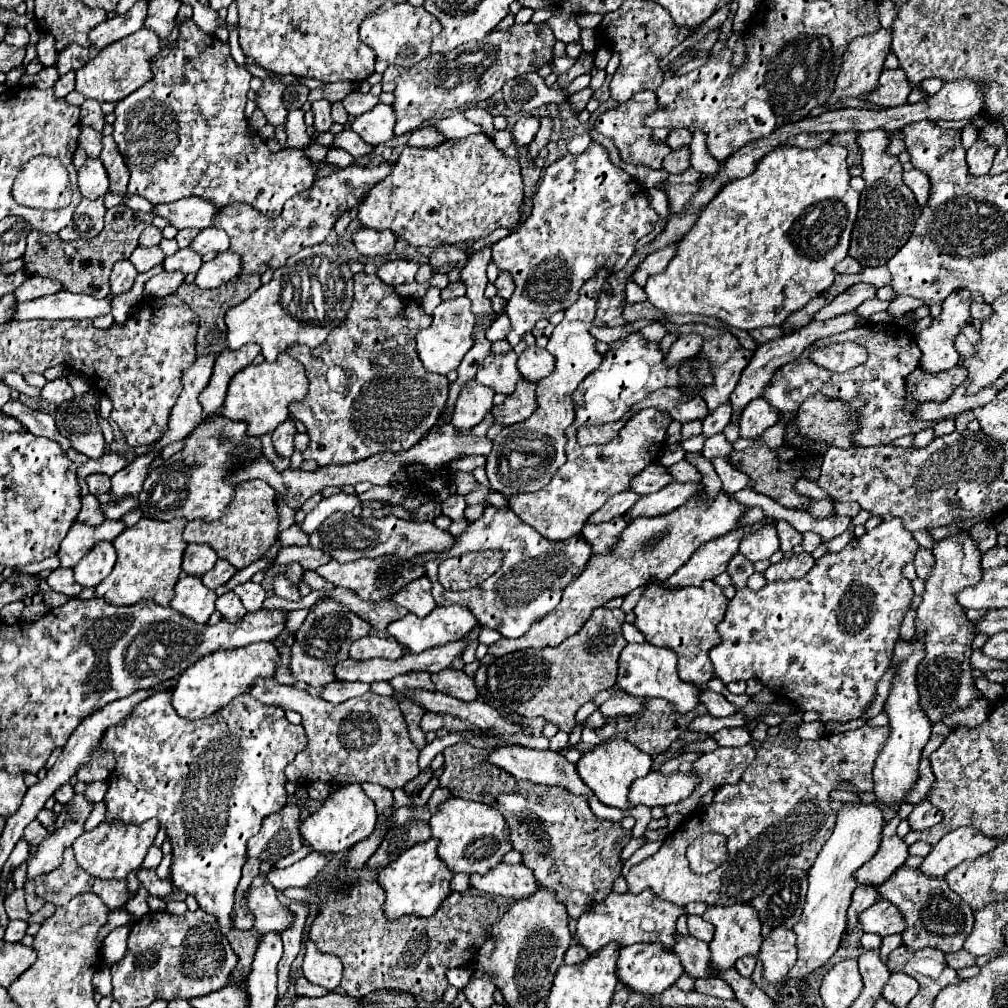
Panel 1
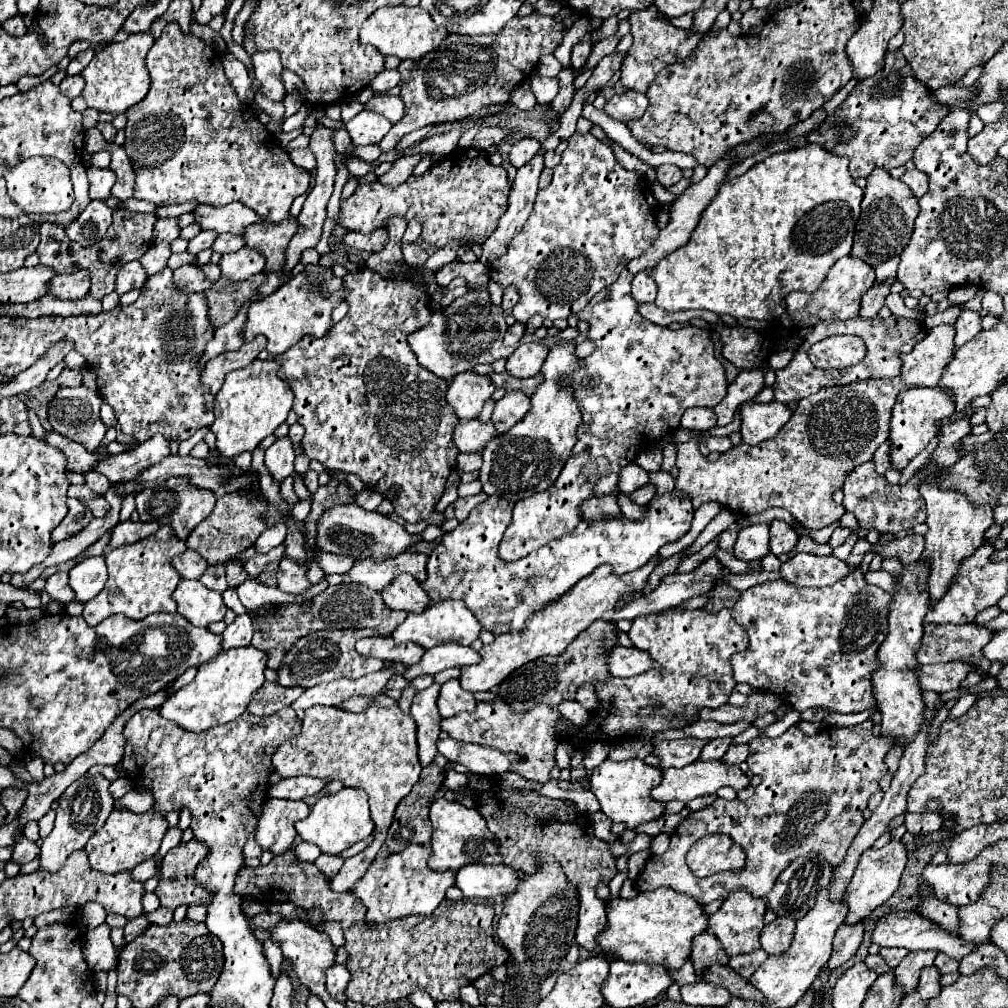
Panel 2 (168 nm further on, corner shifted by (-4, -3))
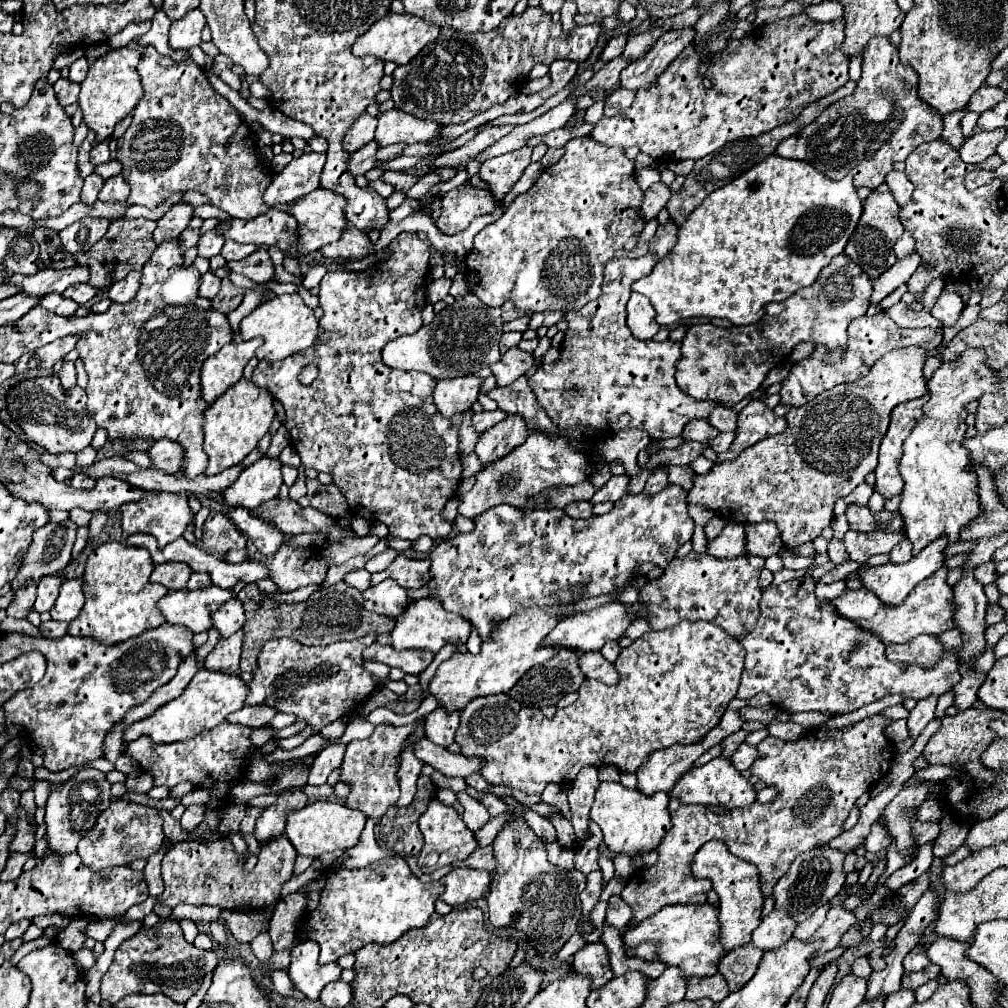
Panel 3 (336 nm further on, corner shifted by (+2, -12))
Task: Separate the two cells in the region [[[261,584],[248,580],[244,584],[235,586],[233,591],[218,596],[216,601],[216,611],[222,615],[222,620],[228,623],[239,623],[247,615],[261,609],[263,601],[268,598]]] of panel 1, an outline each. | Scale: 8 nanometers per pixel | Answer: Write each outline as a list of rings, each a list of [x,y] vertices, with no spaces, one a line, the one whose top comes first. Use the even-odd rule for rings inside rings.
[[[252,580],[235,586],[232,592],[239,596],[239,599],[243,603],[243,607],[245,607],[248,613],[253,613],[261,609],[263,601],[270,595],[269,592],[263,589],[261,584],[252,582]]]
[[[232,591],[223,594],[223,596],[218,596],[216,611],[220,612],[222,620],[232,624],[239,623],[248,613],[239,596]]]

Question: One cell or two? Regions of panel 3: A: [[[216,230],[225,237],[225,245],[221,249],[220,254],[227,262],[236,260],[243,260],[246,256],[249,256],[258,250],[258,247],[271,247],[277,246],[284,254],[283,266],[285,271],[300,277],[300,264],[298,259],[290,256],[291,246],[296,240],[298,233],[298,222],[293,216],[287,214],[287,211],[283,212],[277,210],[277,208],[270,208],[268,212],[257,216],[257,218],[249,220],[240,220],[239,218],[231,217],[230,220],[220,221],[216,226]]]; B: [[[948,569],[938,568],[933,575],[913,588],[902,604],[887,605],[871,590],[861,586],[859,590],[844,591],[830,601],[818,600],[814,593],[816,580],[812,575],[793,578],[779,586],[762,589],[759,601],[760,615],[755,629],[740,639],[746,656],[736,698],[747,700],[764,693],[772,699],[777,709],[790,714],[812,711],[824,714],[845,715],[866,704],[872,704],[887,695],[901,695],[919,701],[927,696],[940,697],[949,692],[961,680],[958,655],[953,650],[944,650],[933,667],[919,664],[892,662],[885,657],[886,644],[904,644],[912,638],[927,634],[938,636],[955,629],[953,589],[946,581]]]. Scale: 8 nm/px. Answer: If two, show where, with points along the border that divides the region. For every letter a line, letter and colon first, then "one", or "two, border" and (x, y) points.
A: two, border (226, 239), (234, 239), (241, 243), (255, 243), (258, 246)
B: two, border (830, 601), (834, 609), (842, 616), (862, 629), (873, 632), (885, 644)

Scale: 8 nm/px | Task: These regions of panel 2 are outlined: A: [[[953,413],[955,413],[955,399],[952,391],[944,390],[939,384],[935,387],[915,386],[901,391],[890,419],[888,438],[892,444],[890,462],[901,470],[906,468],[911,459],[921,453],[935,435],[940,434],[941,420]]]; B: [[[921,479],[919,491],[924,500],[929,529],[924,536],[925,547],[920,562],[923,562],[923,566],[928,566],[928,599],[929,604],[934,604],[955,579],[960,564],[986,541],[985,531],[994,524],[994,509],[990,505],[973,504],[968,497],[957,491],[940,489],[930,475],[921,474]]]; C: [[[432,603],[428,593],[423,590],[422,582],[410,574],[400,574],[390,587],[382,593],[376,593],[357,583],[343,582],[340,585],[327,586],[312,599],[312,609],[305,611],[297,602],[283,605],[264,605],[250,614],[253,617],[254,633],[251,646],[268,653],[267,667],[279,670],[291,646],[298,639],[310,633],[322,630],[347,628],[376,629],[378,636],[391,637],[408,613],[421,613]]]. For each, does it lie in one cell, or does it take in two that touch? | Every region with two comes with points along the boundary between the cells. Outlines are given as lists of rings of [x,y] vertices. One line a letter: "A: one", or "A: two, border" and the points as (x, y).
A: one
B: one
C: two, border (380, 593), (382, 600), (388, 606), (408, 612)

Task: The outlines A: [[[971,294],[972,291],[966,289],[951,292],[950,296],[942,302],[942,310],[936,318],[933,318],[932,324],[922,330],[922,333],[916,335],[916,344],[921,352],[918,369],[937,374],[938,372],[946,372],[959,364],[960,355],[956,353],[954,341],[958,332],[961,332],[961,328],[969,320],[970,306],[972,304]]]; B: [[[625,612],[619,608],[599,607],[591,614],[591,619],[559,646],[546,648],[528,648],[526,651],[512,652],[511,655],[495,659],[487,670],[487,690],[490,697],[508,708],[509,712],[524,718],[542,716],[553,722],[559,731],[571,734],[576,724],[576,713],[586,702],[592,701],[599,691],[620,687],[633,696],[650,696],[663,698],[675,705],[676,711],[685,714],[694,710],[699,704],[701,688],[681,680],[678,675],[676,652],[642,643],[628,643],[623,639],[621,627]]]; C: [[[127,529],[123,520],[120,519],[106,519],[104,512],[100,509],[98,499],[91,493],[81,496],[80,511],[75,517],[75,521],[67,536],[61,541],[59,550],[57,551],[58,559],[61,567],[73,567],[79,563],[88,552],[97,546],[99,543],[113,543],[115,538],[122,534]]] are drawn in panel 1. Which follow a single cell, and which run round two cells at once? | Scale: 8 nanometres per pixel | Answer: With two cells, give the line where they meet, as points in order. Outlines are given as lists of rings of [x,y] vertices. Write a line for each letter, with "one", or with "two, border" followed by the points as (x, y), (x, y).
A: one
B: two, border (628, 643), (622, 648), (618, 656), (616, 686)
C: two, border (106, 519), (95, 525), (82, 522), (74, 523)

